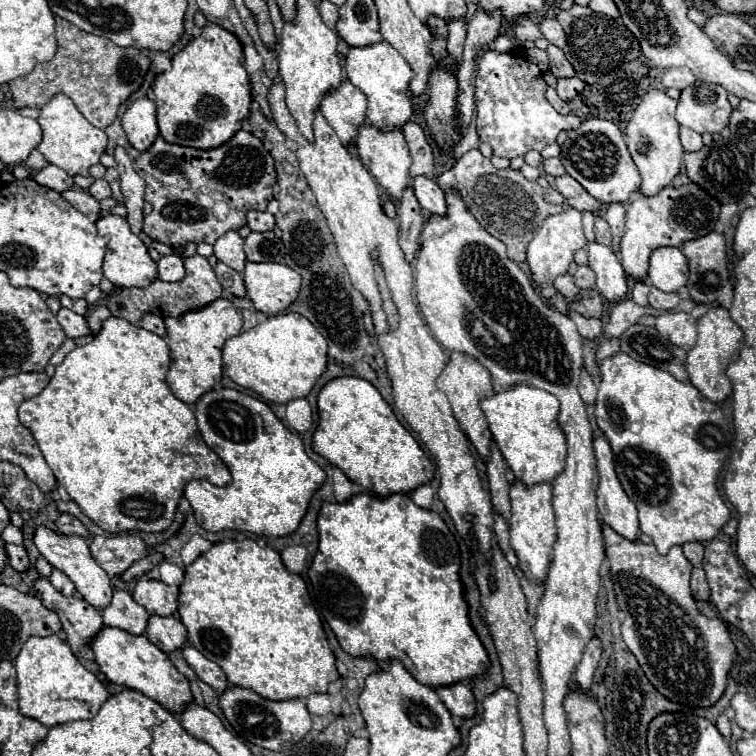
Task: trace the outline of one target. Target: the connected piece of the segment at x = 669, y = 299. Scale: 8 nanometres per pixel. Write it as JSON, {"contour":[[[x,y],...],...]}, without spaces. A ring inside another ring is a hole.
{"contour":[[[651,286],[651,290],[649,290],[649,306],[655,308],[655,310],[667,312],[667,310],[677,308],[679,302],[681,302],[679,294],[667,294],[667,292],[661,292],[661,290],[655,288],[655,286]]]}

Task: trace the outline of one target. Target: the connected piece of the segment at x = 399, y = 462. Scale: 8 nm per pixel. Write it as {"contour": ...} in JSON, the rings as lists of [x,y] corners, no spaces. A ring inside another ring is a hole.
{"contour":[[[341,376],[327,382],[317,396],[319,424],[313,434],[313,450],[339,466],[347,478],[377,496],[411,492],[431,482],[433,464],[417,440],[403,428],[379,390],[357,376]]]}

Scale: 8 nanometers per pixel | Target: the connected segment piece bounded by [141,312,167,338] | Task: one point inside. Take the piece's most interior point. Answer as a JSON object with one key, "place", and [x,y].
{"place":[154,323]}

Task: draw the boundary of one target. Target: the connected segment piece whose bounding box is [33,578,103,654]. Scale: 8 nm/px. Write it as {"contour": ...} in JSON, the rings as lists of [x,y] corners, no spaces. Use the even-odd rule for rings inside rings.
{"contour":[[[47,578],[35,580],[33,590],[37,592],[35,596],[59,616],[61,626],[67,634],[67,642],[75,654],[81,646],[89,646],[91,638],[103,628],[103,620],[97,608],[75,596],[63,596],[51,586]]]}

